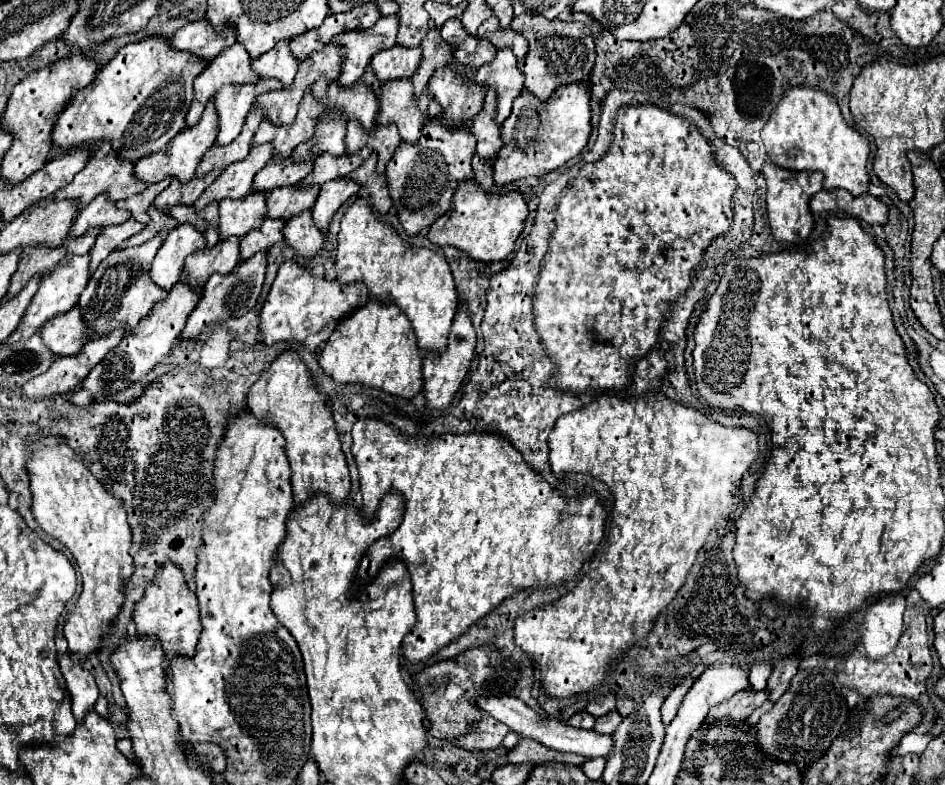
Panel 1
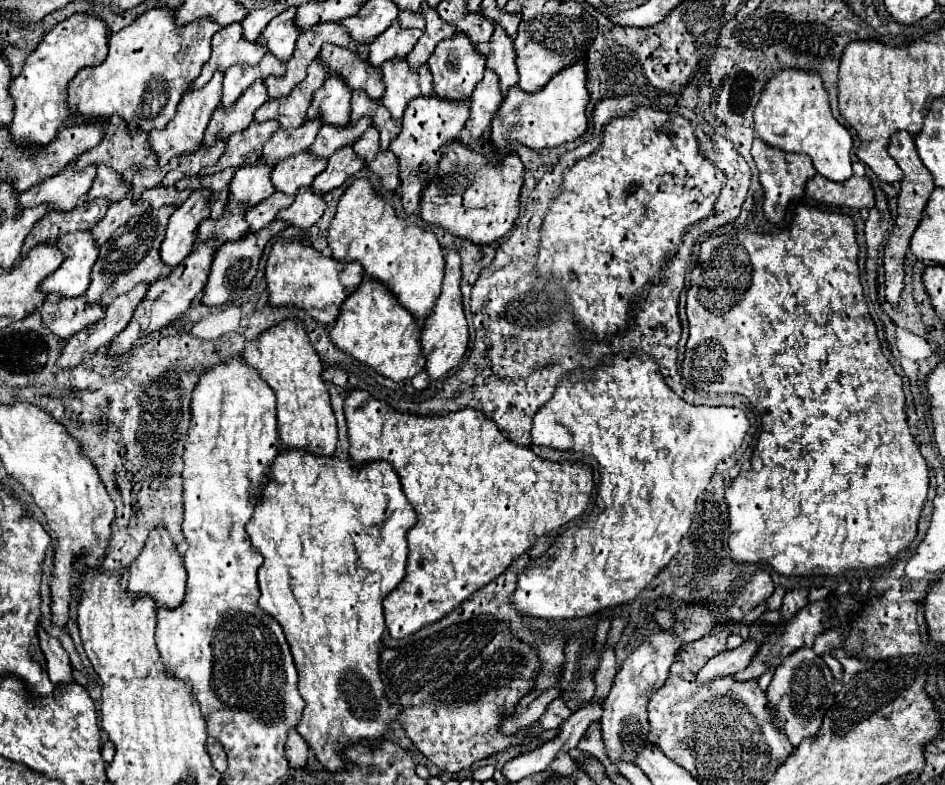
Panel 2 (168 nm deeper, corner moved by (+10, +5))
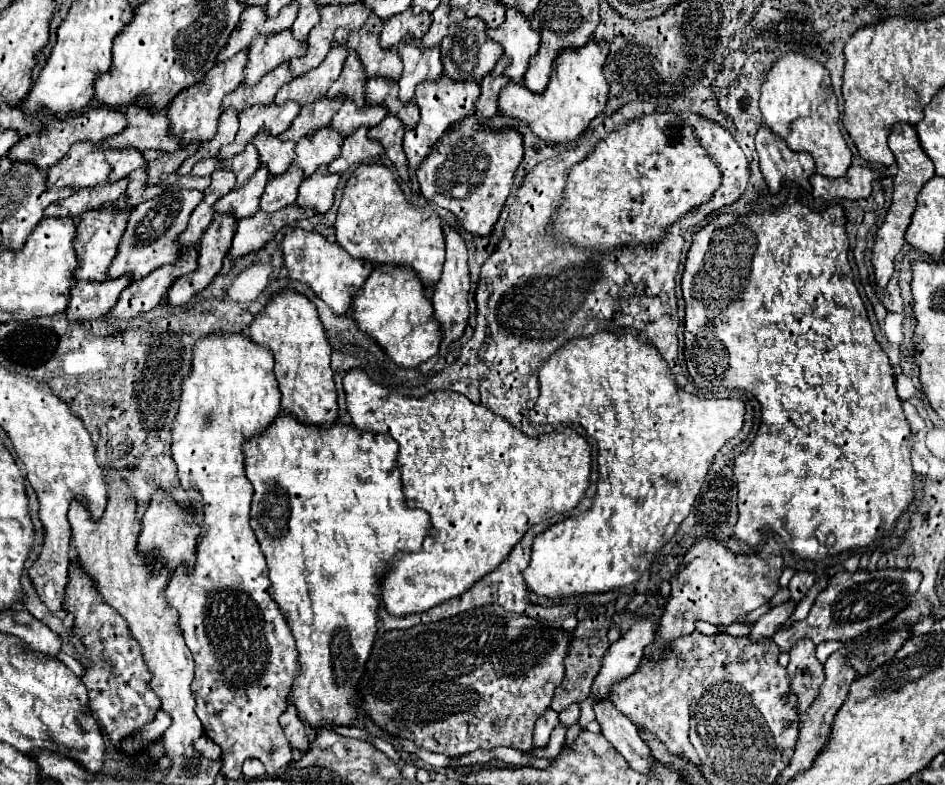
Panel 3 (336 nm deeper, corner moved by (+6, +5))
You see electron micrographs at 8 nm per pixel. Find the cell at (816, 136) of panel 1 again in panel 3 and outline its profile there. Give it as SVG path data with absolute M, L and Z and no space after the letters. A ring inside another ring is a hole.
M784 54L774 62L762 84L760 112L764 124L780 136L790 150L810 152L816 162L816 172L828 178L840 178L848 172L852 152L840 132L836 96L830 86L830 74L820 64L800 54Z

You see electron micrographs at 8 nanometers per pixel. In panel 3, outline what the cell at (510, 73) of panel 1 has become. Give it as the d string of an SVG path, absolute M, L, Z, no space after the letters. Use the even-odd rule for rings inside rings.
M510 8L502 26L488 30L488 36L504 48L504 56L510 60L506 66L506 78L512 82L522 82L532 56L538 52L538 32L530 28L530 20L518 10Z

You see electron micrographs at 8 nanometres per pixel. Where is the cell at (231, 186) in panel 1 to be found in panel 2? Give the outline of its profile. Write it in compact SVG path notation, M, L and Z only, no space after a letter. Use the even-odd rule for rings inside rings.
M252 122L244 132L232 134L228 138L228 146L226 152L220 156L220 160L214 166L204 168L200 174L216 174L222 172L228 166L240 168L244 162L256 162L262 156L262 146L264 142L278 130L278 122L262 122L256 124Z

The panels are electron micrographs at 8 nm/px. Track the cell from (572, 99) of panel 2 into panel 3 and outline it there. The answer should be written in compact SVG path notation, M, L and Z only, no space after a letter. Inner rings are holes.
M588 42L578 50L562 52L554 62L554 72L548 88L542 94L522 92L522 84L510 82L502 88L498 98L498 110L502 116L518 118L526 122L532 132L546 140L558 144L570 144L580 138L596 114L604 110L608 98L608 82L602 74L602 64L606 60L604 42Z

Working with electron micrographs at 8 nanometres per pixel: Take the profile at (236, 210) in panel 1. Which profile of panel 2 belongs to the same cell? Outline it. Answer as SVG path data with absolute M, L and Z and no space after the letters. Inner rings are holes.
M260 158L258 162L246 162L246 166L238 168L230 184L230 202L226 212L236 214L240 210L248 210L272 196L274 186L270 182L270 170L274 170L274 166L266 166Z

